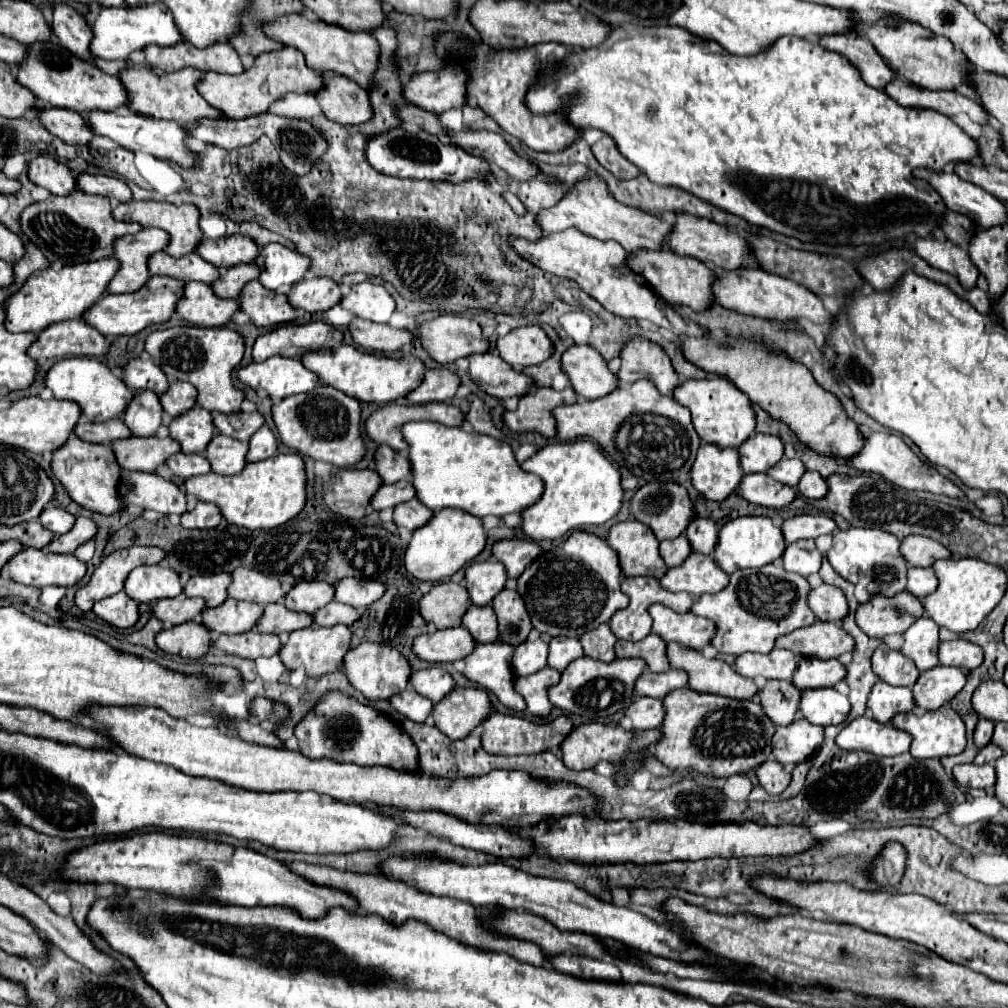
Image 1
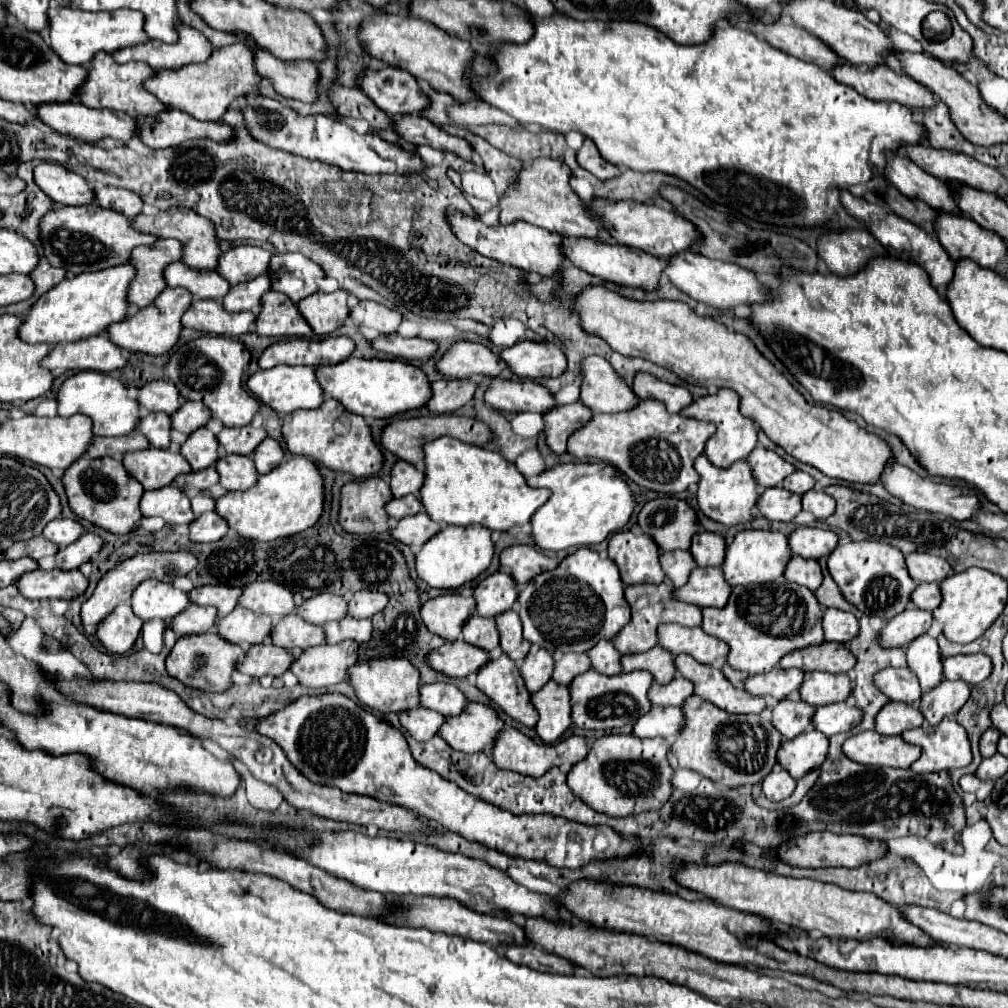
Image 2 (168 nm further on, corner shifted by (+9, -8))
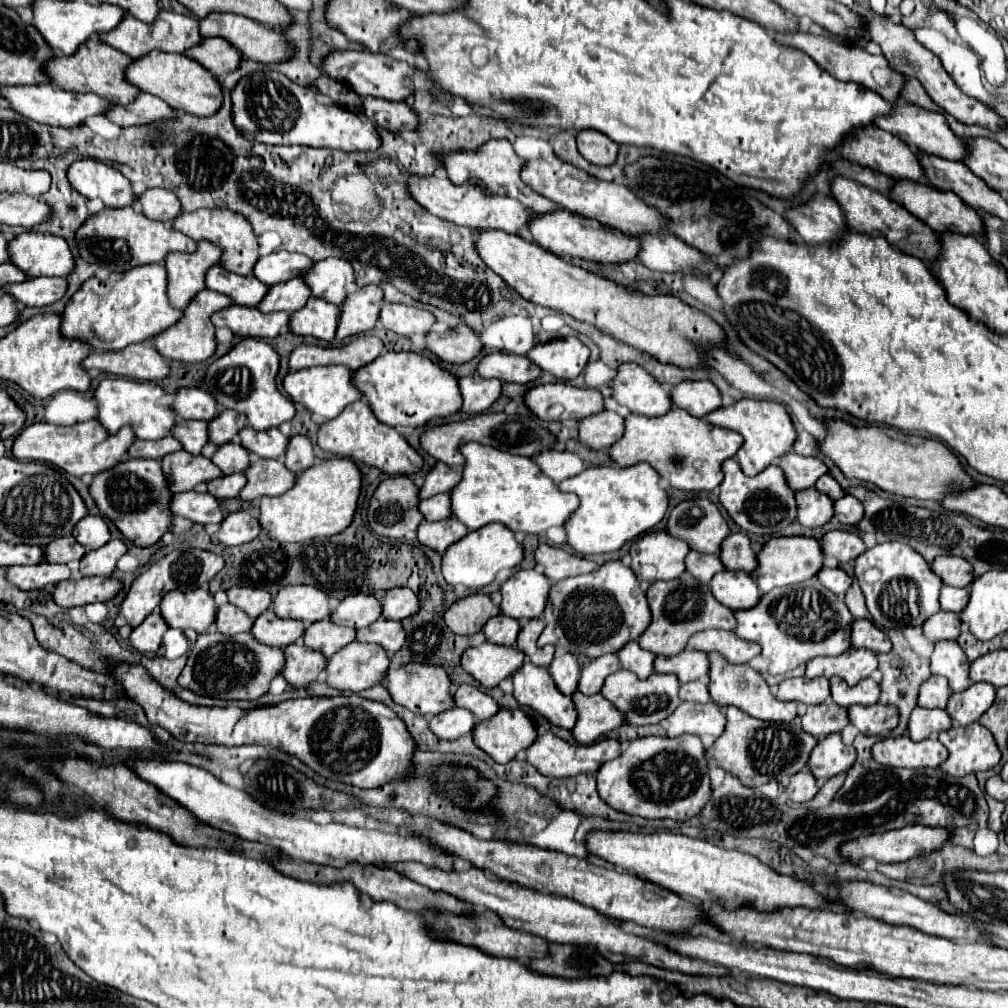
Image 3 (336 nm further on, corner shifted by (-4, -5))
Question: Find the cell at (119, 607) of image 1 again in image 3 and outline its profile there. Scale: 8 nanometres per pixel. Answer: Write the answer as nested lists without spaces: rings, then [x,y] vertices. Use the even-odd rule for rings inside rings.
[[[151,613],[139,627],[133,629],[131,637],[129,637],[129,643],[141,651],[141,653],[155,653],[161,643],[163,643],[163,635],[167,631],[167,623],[163,621],[161,613]]]

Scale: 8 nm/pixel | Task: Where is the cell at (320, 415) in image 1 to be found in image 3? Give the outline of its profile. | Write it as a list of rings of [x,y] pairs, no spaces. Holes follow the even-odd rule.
[[[365,399],[347,405],[347,409],[339,417],[321,425],[317,443],[323,451],[367,463],[371,467],[377,467],[379,471],[385,471],[387,475],[413,475],[423,467],[423,457],[407,443],[407,439],[397,429],[377,421]]]

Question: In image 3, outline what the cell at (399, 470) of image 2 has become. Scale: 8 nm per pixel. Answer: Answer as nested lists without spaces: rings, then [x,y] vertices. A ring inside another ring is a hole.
[[[437,463],[425,477],[425,483],[421,487],[421,499],[429,499],[439,493],[449,493],[459,483],[459,477],[459,469],[451,469],[443,463]]]

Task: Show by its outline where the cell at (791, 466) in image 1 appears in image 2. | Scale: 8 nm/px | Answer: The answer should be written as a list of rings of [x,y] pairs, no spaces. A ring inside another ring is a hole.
[[[792,472],[790,476],[786,476],[786,480],[782,480],[782,488],[794,494],[804,494],[806,490],[814,488],[814,480],[806,474],[806,472]]]

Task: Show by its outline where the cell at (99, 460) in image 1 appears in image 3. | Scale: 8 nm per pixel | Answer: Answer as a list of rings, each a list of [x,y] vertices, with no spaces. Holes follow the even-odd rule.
[[[129,459],[117,465],[113,471],[103,471],[95,475],[91,487],[91,497],[95,499],[99,511],[107,515],[117,529],[137,547],[155,545],[173,525],[171,513],[171,489],[161,465],[153,459]]]

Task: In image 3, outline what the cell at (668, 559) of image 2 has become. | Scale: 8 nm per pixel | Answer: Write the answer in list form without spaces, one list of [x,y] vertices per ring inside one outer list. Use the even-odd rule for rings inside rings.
[[[689,551],[685,565],[687,565],[687,571],[693,573],[703,583],[709,583],[715,573],[725,571],[725,565],[721,563],[719,555],[705,555],[697,551]]]

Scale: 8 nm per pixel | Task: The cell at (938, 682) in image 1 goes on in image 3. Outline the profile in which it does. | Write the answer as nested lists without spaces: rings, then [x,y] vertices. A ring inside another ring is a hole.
[[[973,683],[969,689],[951,695],[947,713],[957,725],[971,725],[991,707],[995,691],[997,689],[991,683]]]

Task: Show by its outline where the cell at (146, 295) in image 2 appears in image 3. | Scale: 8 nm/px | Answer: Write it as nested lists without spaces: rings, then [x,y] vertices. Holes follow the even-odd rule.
[[[199,241],[195,253],[169,253],[165,267],[169,273],[169,301],[177,309],[185,309],[191,299],[205,289],[205,273],[211,265],[219,265],[223,249],[209,241]]]

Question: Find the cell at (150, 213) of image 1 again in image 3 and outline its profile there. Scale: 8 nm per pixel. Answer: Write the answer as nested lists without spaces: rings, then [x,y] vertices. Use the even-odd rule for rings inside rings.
[[[199,209],[195,213],[181,213],[173,227],[177,227],[181,233],[189,235],[191,239],[195,241],[211,241],[219,247],[223,247],[223,257],[221,257],[221,267],[231,271],[231,273],[237,273],[237,275],[249,275],[255,267],[255,261],[261,257],[259,255],[259,239],[257,235],[253,233],[251,229],[251,223],[235,213],[235,211],[229,211],[229,209]]]

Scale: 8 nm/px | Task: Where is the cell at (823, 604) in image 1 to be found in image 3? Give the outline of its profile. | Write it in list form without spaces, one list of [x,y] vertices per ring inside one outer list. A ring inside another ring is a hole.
[[[867,619],[853,621],[851,641],[853,641],[853,647],[857,647],[857,649],[869,649],[875,653],[889,653],[891,651],[889,637]]]

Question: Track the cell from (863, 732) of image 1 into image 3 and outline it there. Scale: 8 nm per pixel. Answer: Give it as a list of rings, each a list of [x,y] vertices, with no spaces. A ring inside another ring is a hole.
[[[907,735],[887,737],[879,741],[873,749],[873,759],[887,767],[907,767],[907,769],[925,769],[939,767],[947,759],[947,749],[939,739],[911,741]]]

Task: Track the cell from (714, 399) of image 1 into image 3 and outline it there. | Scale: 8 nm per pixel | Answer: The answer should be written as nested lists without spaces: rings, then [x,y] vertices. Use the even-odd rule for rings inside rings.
[[[741,399],[731,407],[721,407],[713,413],[709,413],[705,417],[705,421],[709,421],[711,425],[717,425],[717,427],[733,429],[733,431],[737,431],[745,437],[745,443],[739,449],[737,459],[739,459],[739,465],[741,465],[743,473],[749,475],[749,477],[761,473],[767,465],[773,465],[779,457],[789,453],[793,449],[795,439],[797,439],[797,433],[795,433],[795,427],[793,427],[793,421],[791,421],[789,413],[777,401]]]

